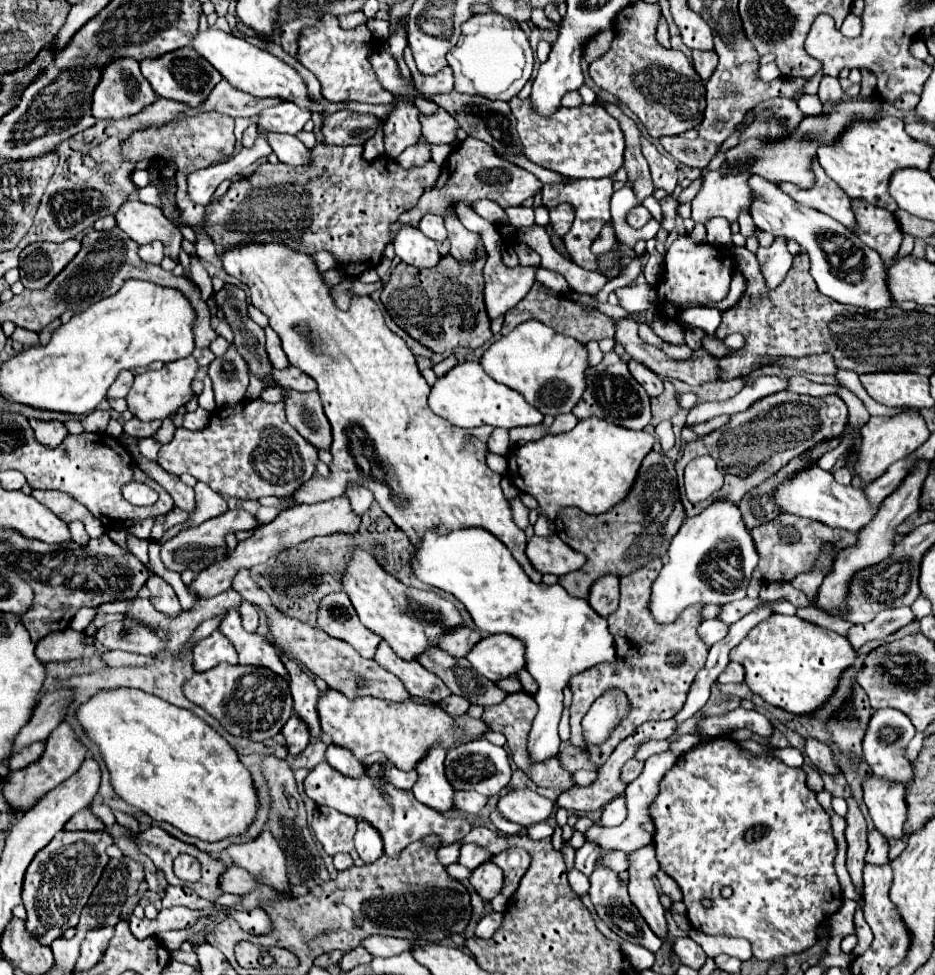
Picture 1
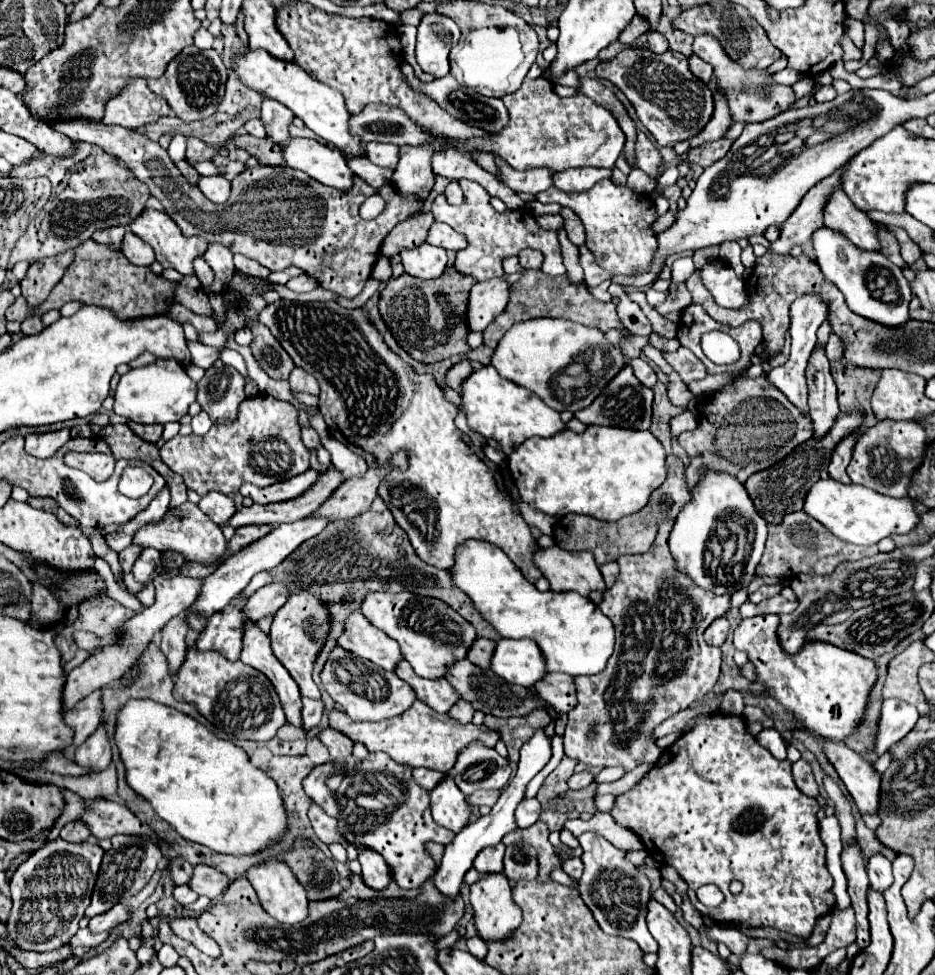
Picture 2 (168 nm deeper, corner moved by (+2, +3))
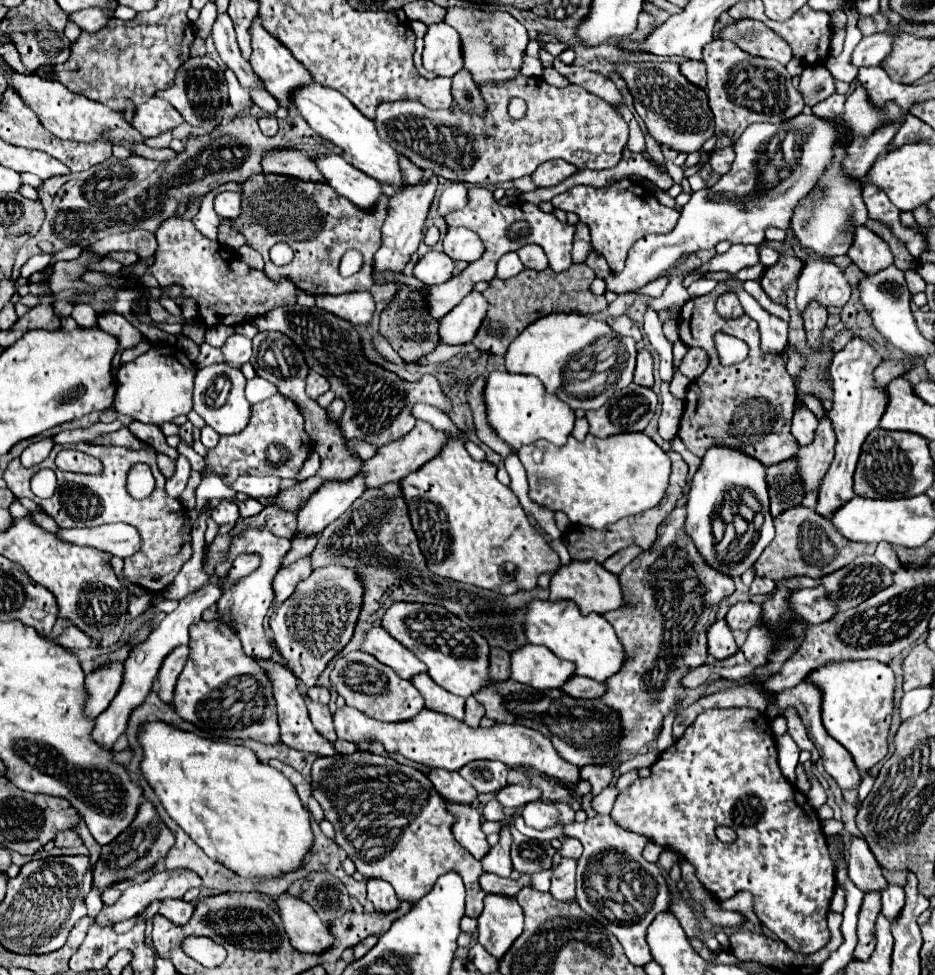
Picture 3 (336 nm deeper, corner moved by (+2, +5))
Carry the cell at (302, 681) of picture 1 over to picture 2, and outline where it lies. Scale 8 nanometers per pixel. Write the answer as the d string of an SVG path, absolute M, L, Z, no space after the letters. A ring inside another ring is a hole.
M298 590L290 596L290 600L274 614L274 622L270 628L270 640L272 650L276 658L284 664L284 668L290 672L290 676L300 686L302 696L320 698L320 690L312 682L312 670L318 654L322 652L326 638L330 634L330 610L328 602L322 598L310 594L308 590Z

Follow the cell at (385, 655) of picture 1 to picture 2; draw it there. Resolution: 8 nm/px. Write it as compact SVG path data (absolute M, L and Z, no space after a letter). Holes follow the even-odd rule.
M406 660L398 664L396 674L398 674L398 678L402 678L404 682L408 682L412 686L418 700L422 700L424 704L428 704L430 708L434 708L440 714L442 712L446 714L450 710L450 706L454 706L454 702L460 700L458 692L450 686L450 682L420 678L418 674L414 674L414 668Z

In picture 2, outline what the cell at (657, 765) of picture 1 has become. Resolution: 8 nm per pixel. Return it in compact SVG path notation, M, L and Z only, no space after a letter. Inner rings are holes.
M584 832L578 836L582 846L584 874L578 880L578 892L586 906L592 910L594 920L606 934L622 936L634 940L642 952L654 952L652 936L646 928L648 902L652 898L652 886L644 872L640 872L632 862L626 860L626 852L618 852L604 836L594 832Z

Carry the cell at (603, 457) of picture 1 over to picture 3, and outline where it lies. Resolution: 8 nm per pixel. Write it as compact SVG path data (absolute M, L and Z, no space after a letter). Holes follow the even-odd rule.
M626 432L608 438L588 434L582 442L570 436L564 446L538 440L522 446L518 456L528 474L528 496L536 504L562 510L572 524L598 530L620 518L654 508L666 492L670 476L668 454L644 432Z

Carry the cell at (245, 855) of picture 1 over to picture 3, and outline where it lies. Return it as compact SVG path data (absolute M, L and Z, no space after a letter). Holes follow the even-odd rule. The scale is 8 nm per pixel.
M284 892L274 898L274 904L294 948L300 952L324 952L330 948L334 938L308 902L300 896Z

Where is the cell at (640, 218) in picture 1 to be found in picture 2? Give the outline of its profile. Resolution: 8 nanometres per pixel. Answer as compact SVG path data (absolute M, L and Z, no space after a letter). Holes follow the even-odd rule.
M608 178L608 180L598 180L590 190L584 190L584 192L564 192L564 190L558 190L556 186L552 186L544 192L536 194L536 200L542 204L558 202L558 204L570 208L582 220L582 224L586 228L586 246L594 252L596 262L612 274L630 274L638 266L648 266L650 260L654 258L656 234L652 232L652 224L656 222L656 206L648 194L636 194L628 186L616 186Z

